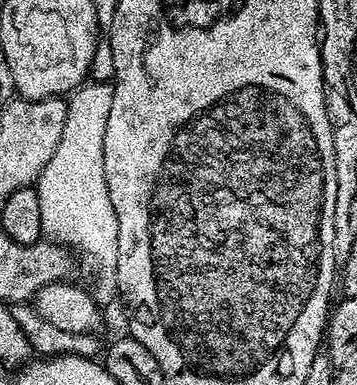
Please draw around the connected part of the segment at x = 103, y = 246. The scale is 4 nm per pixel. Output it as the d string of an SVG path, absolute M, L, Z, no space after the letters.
M98 35L89 76L105 80L105 84L86 82L68 97L65 105L67 118L63 122L59 146L55 146L51 162L47 162L35 185L39 194L39 214L43 214L42 237L68 248L70 253L81 252L86 266L93 268L97 275L98 297L117 292L119 222L115 206L111 206L111 198L107 194L103 162L103 134L107 134L107 114L111 114L113 97L113 85L109 81L112 81L114 74L115 54L111 54L111 42L108 35Z

